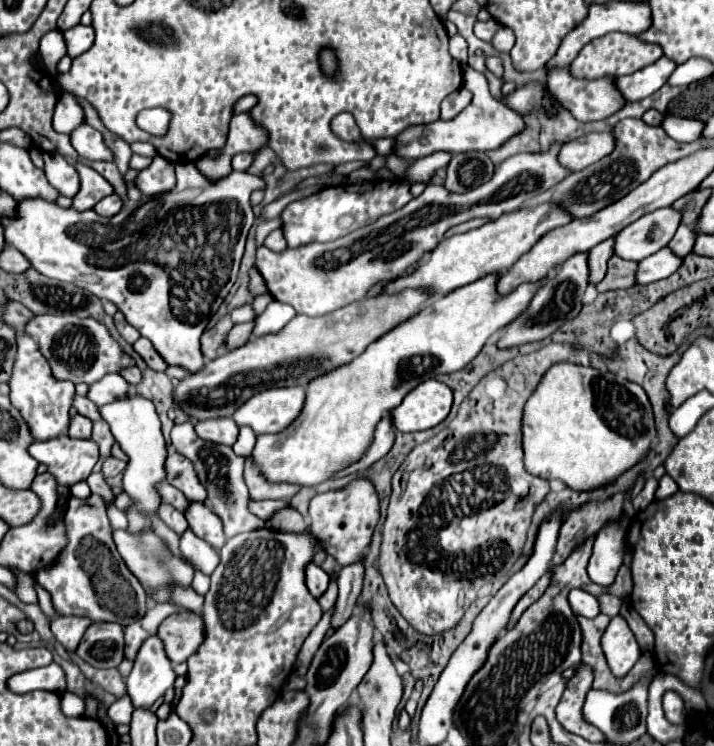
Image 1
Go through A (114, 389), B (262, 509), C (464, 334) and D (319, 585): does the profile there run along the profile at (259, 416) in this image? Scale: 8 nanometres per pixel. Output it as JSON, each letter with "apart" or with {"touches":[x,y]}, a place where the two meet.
{"A":"apart","B":"apart","C":{"touches":[292,422]},"D":"apart"}

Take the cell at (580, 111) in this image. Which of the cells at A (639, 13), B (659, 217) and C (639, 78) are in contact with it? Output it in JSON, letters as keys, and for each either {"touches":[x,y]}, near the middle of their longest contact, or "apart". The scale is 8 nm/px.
{"A":{"touches":[557,66]},"B":"apart","C":{"touches":[618,88]}}

